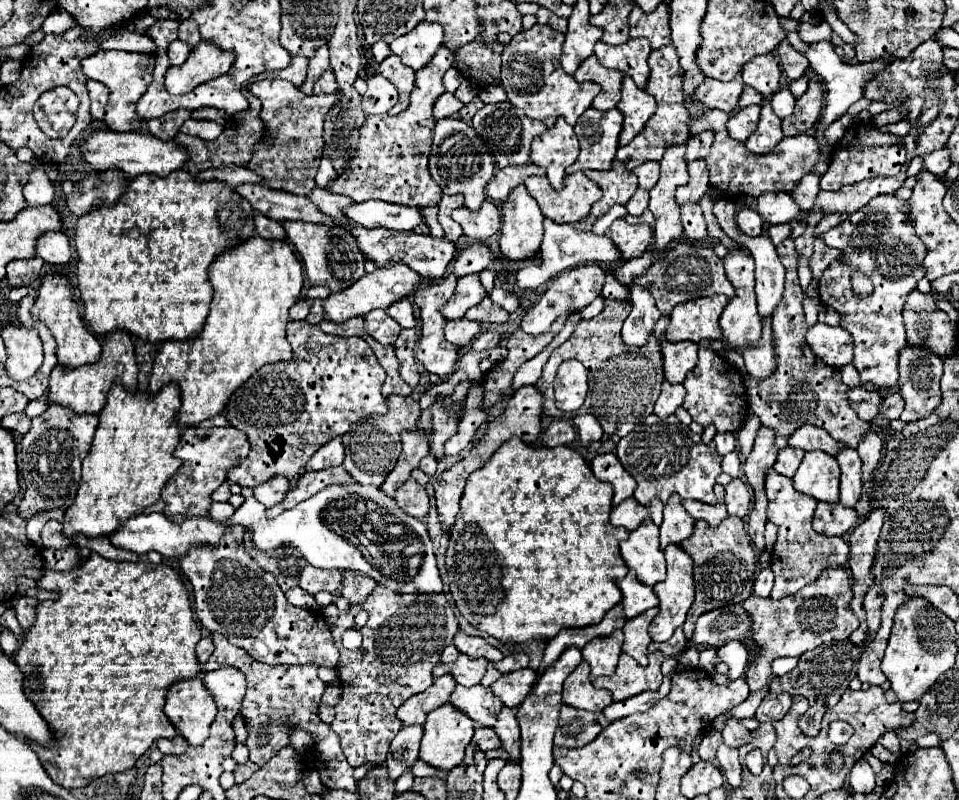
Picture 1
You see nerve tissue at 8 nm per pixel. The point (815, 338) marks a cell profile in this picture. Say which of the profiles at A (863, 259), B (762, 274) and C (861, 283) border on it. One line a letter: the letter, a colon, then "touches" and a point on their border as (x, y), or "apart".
A: touches (852, 340)
B: apart
C: apart

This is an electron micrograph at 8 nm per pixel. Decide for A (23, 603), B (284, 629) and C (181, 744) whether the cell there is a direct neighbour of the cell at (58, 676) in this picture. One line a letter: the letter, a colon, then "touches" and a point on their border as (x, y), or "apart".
A: touches (34, 616)
B: touches (197, 618)
C: touches (166, 738)

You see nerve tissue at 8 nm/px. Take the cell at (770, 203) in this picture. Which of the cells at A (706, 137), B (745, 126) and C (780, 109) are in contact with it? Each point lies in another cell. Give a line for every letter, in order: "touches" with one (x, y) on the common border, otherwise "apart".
A: apart
B: apart
C: apart

